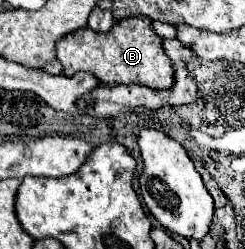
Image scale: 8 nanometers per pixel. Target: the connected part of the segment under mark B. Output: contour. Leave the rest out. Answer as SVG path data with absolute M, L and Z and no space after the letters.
M128 17L112 25L108 33L96 33L82 27L56 41L56 53L62 63L64 75L88 71L96 75L104 85L138 83L152 89L170 89L174 85L174 67L164 53L162 37L152 29L152 19Z

